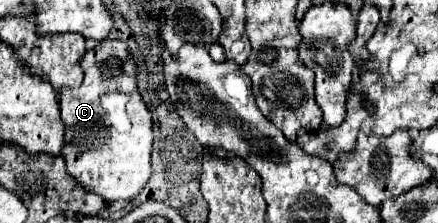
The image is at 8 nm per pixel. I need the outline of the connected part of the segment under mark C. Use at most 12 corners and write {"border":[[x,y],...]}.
{"border":[[122,40],[60,90],[68,172],[108,202],[152,174],[152,114]]}

